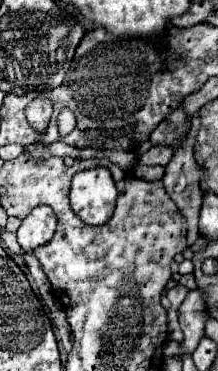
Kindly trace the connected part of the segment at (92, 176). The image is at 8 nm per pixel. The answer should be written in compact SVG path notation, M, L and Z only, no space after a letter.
M108 168L82 170L72 178L70 206L90 226L100 226L112 218L116 206L116 186Z

